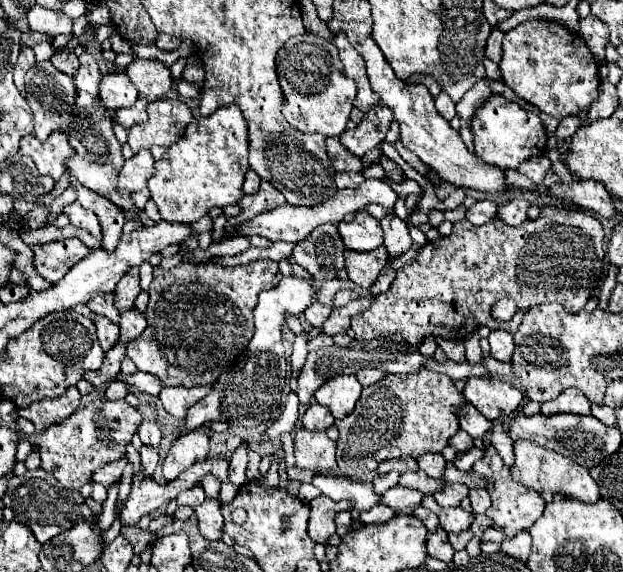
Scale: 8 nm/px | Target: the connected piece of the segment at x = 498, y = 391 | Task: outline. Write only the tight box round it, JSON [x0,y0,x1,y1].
[463,377,523,421]

